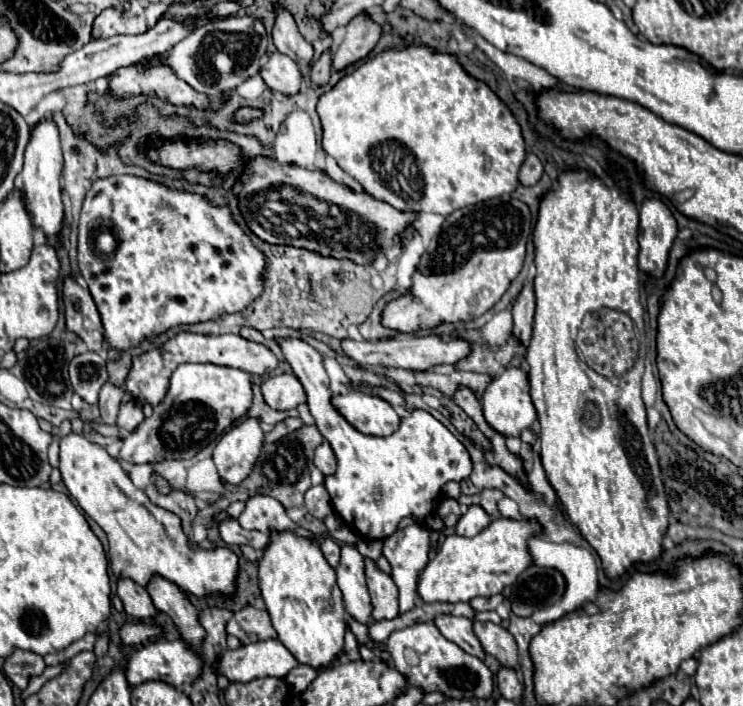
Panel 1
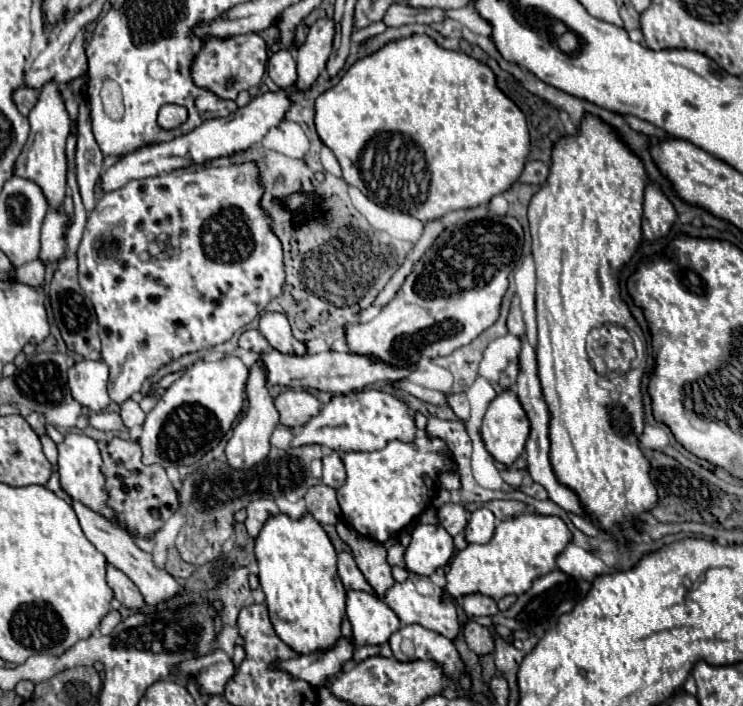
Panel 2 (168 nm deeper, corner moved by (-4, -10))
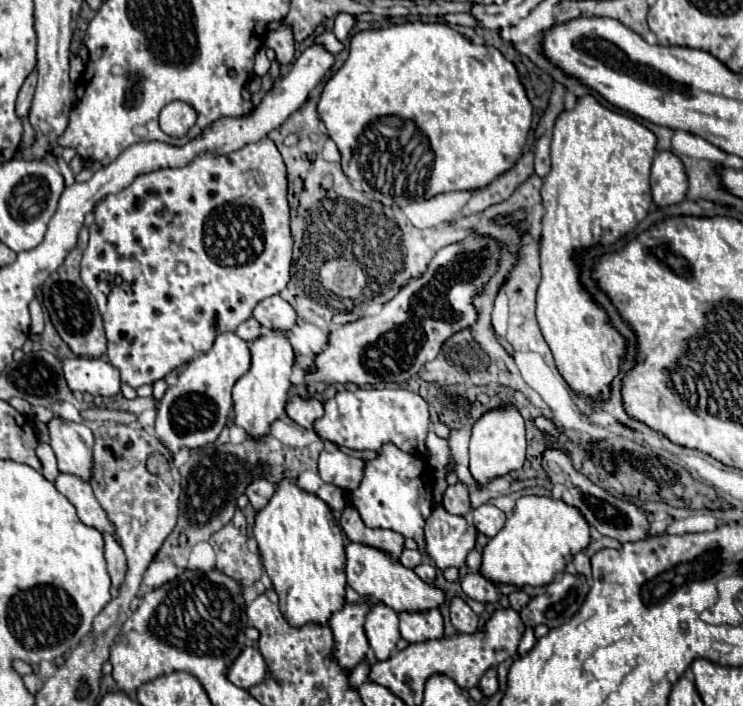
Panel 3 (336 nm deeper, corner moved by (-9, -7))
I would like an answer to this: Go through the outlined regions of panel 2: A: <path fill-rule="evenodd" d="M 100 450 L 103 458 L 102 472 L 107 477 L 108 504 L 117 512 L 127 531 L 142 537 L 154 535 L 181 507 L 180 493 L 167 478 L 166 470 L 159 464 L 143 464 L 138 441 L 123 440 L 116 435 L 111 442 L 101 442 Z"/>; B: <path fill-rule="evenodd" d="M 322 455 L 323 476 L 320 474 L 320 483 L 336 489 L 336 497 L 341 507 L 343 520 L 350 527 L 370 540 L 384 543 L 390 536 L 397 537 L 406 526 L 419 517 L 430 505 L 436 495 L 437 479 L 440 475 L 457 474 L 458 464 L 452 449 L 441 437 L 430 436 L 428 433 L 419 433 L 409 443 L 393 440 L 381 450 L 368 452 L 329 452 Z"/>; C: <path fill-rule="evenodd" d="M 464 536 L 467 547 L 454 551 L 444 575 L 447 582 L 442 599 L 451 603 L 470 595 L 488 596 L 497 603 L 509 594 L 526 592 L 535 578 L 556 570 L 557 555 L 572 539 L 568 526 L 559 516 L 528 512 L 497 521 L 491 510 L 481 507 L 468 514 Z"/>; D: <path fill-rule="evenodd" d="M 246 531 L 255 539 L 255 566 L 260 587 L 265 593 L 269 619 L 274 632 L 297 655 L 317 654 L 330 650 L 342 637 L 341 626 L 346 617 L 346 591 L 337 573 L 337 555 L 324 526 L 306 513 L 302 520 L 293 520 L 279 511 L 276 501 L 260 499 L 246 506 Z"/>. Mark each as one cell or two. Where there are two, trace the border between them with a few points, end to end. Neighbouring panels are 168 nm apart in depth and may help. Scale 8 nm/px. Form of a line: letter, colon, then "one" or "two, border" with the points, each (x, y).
A: one
B: two, border (340, 453), (339, 456), (345, 470), (345, 476), (344, 481), (335, 488)
C: two, border (498, 521), (492, 535), (485, 543), (468, 543)
D: two, border (279, 513), (273, 515), (262, 526), (256, 539)

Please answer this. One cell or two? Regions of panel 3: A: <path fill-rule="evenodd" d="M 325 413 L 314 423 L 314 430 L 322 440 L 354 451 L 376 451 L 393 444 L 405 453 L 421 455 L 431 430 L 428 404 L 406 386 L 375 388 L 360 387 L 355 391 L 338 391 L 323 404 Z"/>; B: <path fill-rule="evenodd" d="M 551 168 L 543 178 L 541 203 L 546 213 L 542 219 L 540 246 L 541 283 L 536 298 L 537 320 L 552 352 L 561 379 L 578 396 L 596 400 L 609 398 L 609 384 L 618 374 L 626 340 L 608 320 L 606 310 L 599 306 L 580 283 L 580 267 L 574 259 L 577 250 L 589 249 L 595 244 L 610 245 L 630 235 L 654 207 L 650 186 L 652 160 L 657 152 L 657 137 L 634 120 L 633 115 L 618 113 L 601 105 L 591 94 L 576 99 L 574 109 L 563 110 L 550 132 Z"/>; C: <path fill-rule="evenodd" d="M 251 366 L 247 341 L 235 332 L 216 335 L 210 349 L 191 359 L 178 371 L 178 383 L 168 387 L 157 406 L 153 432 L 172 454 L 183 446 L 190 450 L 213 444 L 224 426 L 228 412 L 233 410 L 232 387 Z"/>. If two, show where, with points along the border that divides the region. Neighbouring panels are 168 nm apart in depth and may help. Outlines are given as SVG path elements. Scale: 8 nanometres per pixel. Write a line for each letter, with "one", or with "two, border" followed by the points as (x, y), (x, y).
A: one
B: one
C: one

